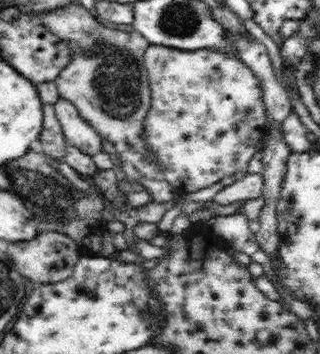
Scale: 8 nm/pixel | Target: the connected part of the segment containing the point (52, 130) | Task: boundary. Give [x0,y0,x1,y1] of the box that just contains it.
[39,103,65,161]

